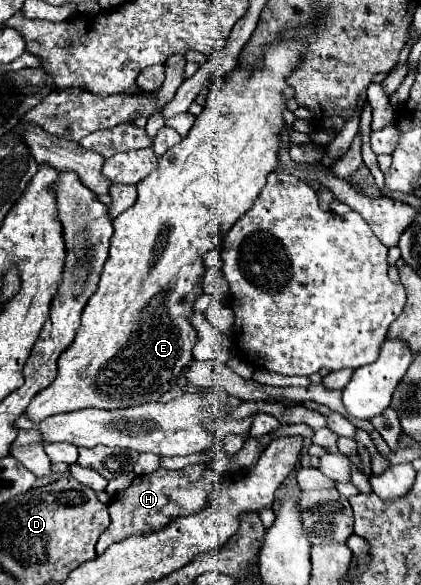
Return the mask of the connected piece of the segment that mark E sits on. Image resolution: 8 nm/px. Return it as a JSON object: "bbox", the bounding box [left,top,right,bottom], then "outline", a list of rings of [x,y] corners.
{"bbox":[27,20,313,422],"outline":[[[313,20],[285,32],[283,42],[261,48],[263,66],[237,66],[227,77],[208,86],[205,108],[195,118],[189,134],[181,138],[181,144],[169,148],[159,158],[159,166],[137,184],[137,202],[113,220],[115,234],[99,288],[83,310],[73,344],[59,356],[59,374],[55,382],[41,390],[27,406],[29,420],[41,422],[51,414],[81,410],[85,404],[89,404],[89,408],[115,410],[159,402],[159,398],[181,378],[183,370],[193,360],[191,350],[197,342],[191,316],[193,302],[203,294],[203,258],[209,250],[219,246],[219,232],[223,240],[229,228],[253,206],[265,186],[267,174],[277,166],[281,132],[285,128],[283,90],[287,88],[287,76],[299,66],[305,54],[303,38],[313,32]]]}

